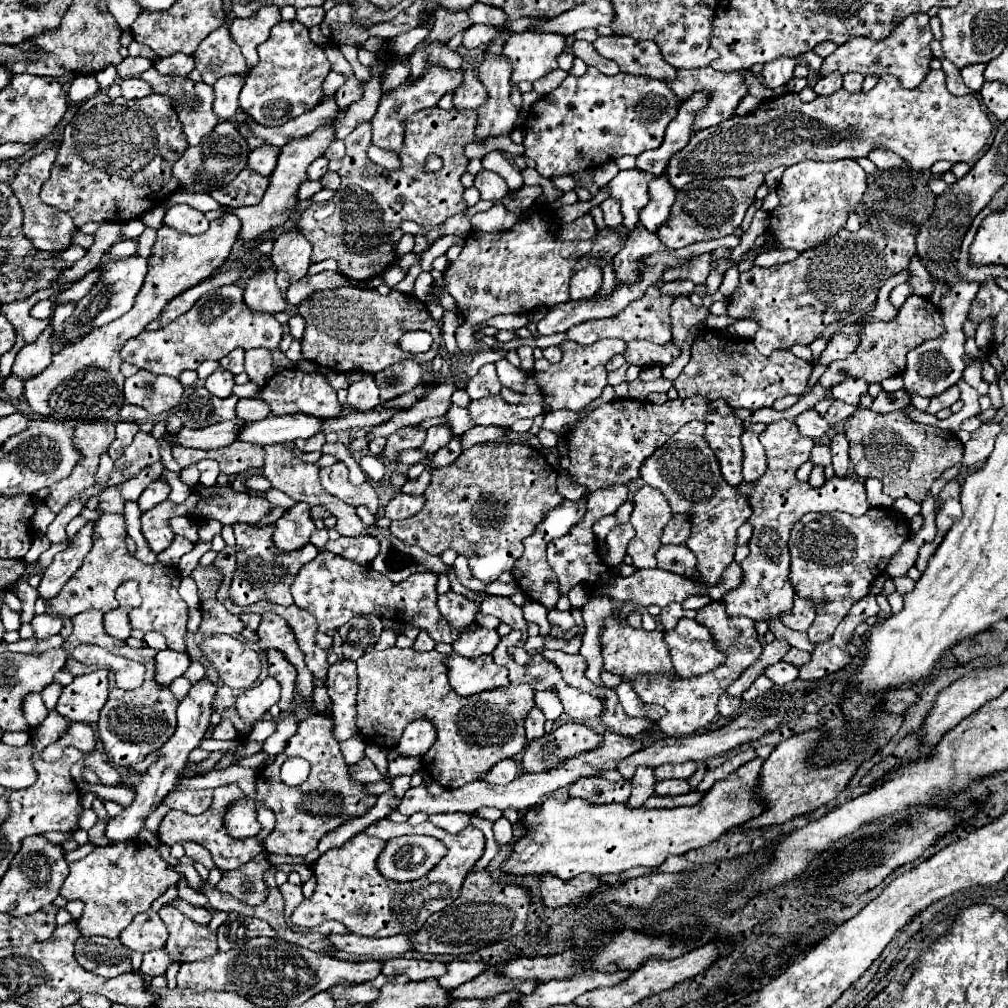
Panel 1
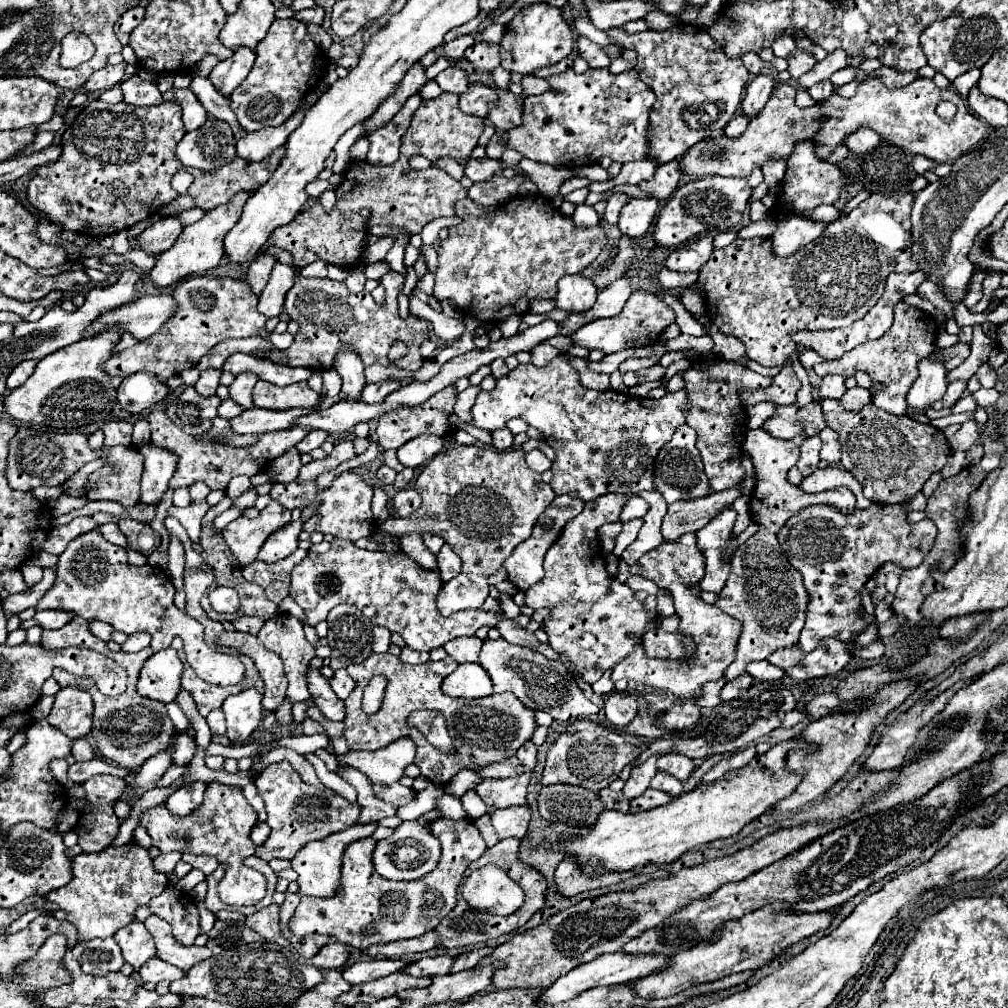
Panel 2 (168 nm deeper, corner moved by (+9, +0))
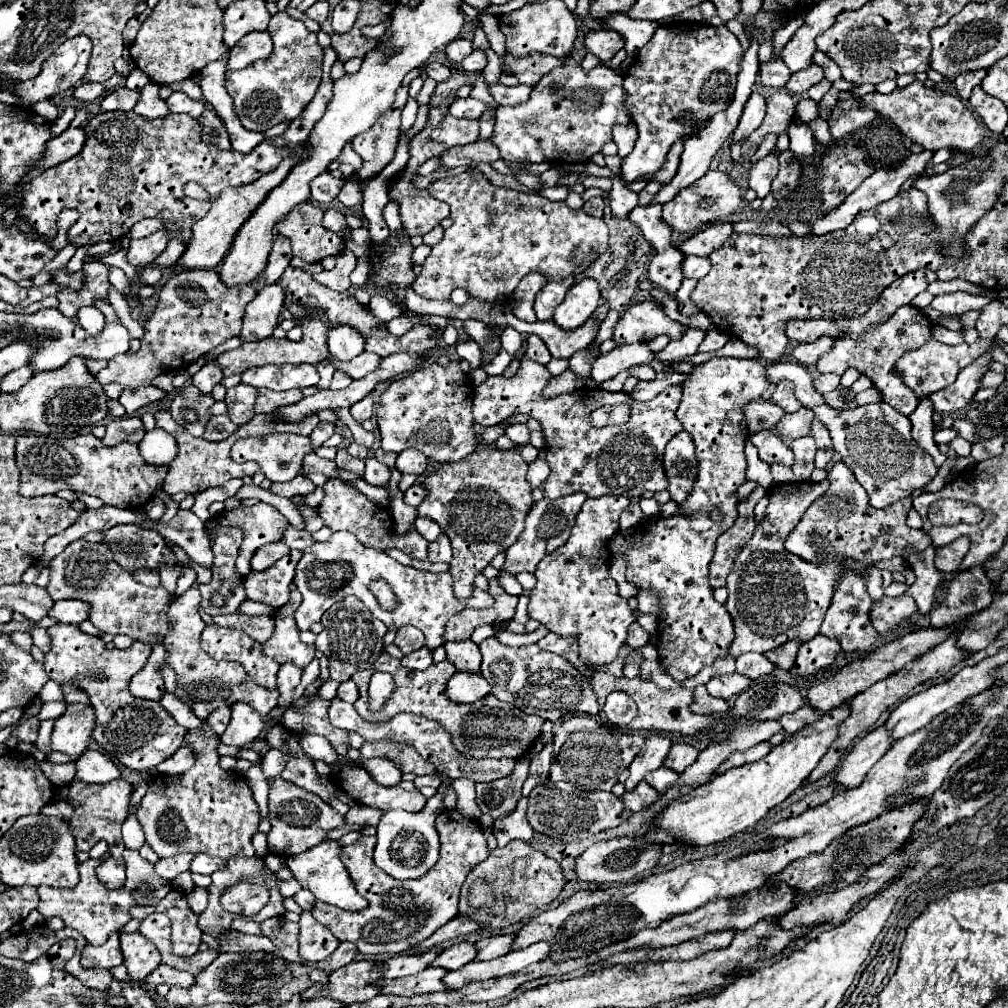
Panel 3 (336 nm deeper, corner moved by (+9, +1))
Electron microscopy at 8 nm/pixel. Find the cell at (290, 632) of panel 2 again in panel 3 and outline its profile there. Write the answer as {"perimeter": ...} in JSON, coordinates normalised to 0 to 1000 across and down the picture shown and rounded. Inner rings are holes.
{"perimeter":[[[289,587],[289,593],[283,601],[273,607],[273,629],[267,637],[261,639],[261,647],[279,657],[295,657],[303,663],[313,653],[313,641],[305,641],[297,635],[297,623],[293,619],[293,605],[299,599],[299,589]]]}

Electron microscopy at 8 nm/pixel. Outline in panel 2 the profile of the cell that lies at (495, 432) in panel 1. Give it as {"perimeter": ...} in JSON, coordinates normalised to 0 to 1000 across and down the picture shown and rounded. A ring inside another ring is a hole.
{"perimeter":[[[503,424],[501,426],[493,426],[493,428],[487,428],[487,436],[489,436],[487,443],[489,445],[495,445],[495,447],[505,445],[509,441],[509,432],[507,432],[507,428]]]}

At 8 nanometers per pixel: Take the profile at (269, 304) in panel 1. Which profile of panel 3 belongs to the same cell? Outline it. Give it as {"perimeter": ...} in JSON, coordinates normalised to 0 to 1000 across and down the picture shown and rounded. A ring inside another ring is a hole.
{"perimeter":[[[275,232],[273,240],[271,240],[271,248],[269,248],[269,254],[267,254],[267,260],[263,264],[263,278],[265,282],[273,282],[279,272],[283,270],[283,266],[287,264],[291,252],[289,252],[289,242],[287,242],[287,236],[285,234],[279,234]]]}

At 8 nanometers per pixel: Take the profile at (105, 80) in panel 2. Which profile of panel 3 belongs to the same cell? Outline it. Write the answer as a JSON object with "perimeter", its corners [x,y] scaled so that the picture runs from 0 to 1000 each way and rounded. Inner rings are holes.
{"perimeter":[[[86,81],[72,89],[72,95],[78,101],[92,101],[92,99],[100,97],[102,93],[104,93],[104,87],[102,87],[102,83],[96,83],[96,81]]]}

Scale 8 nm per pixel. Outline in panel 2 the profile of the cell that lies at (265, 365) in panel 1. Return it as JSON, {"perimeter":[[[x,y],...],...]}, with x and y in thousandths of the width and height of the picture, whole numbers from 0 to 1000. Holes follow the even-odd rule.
{"perimeter":[[[239,370],[239,372],[235,372],[233,378],[227,384],[229,396],[235,398],[243,406],[251,404],[251,400],[249,400],[249,388],[251,388],[251,384],[253,384],[255,378],[257,378],[257,374],[251,372],[251,370]]]}

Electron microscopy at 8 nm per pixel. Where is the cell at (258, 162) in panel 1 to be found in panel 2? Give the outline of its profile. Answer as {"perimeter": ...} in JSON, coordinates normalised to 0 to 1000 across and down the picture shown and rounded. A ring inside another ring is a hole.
{"perimeter":[[[295,108],[281,124],[277,126],[265,126],[259,128],[255,132],[247,132],[243,134],[243,138],[237,138],[233,142],[235,146],[235,154],[247,160],[261,160],[263,156],[267,156],[275,146],[279,146],[279,142],[283,142],[283,138],[287,136],[289,130],[293,130],[293,126],[301,120],[305,108]]]}

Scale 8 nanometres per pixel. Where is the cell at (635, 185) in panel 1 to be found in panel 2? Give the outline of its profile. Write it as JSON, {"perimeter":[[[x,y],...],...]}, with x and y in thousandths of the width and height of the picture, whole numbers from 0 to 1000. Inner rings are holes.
{"perimeter":[[[624,195],[624,201],[616,205],[614,227],[622,235],[638,235],[646,225],[654,201],[648,195]]]}

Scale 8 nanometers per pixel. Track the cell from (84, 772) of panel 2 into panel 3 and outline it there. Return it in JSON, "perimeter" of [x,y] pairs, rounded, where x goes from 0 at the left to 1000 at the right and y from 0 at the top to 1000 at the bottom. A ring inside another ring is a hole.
{"perimeter":[[[45,754],[45,756],[39,756],[39,762],[51,774],[53,780],[66,780],[74,770],[72,756],[68,756],[68,758],[51,758],[51,756]]]}

